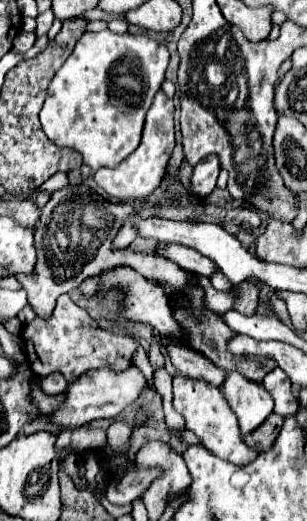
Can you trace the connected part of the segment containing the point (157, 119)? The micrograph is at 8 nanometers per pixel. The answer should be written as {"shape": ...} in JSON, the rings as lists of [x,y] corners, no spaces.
{"shape":[[[158,91],[154,97],[154,103],[150,105],[150,109],[146,113],[144,133],[142,133],[142,141],[140,141],[138,149],[114,169],[110,169],[110,167],[98,169],[94,173],[94,179],[112,197],[144,199],[162,183],[172,149],[174,149],[174,103],[162,91]]]}

